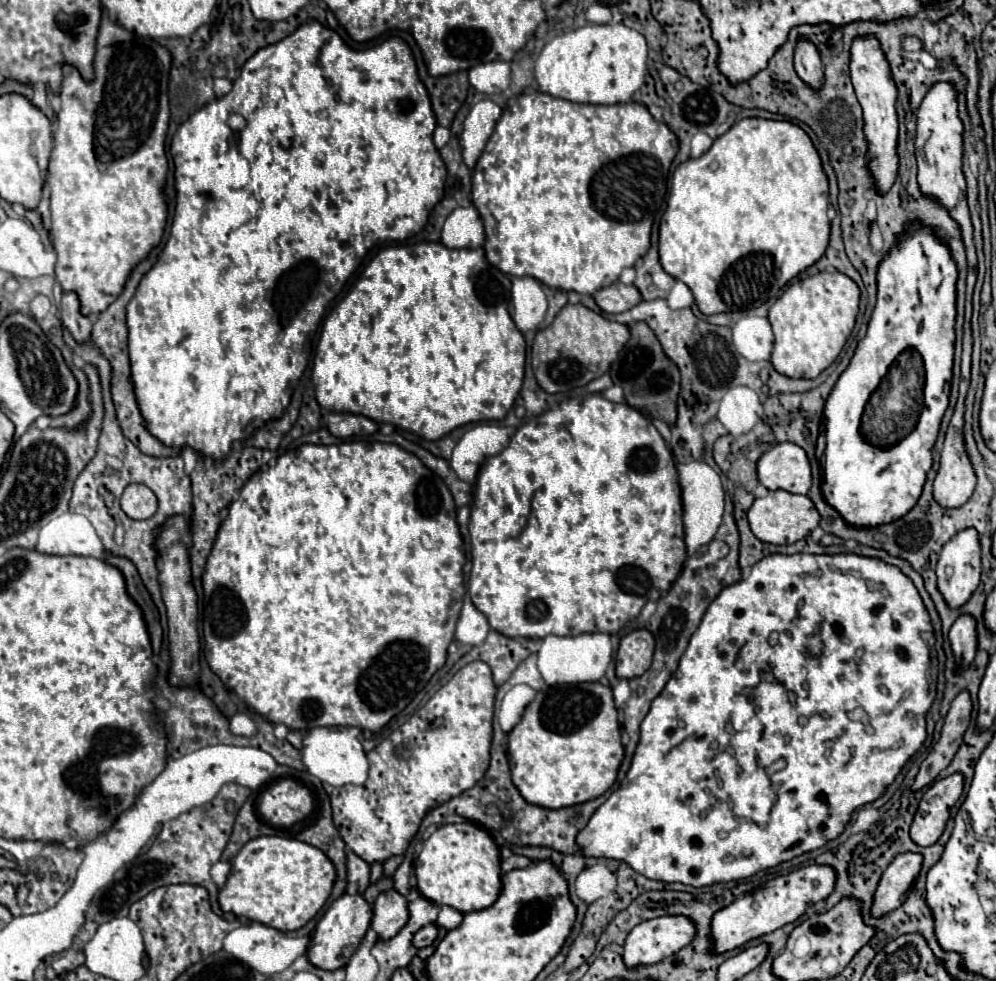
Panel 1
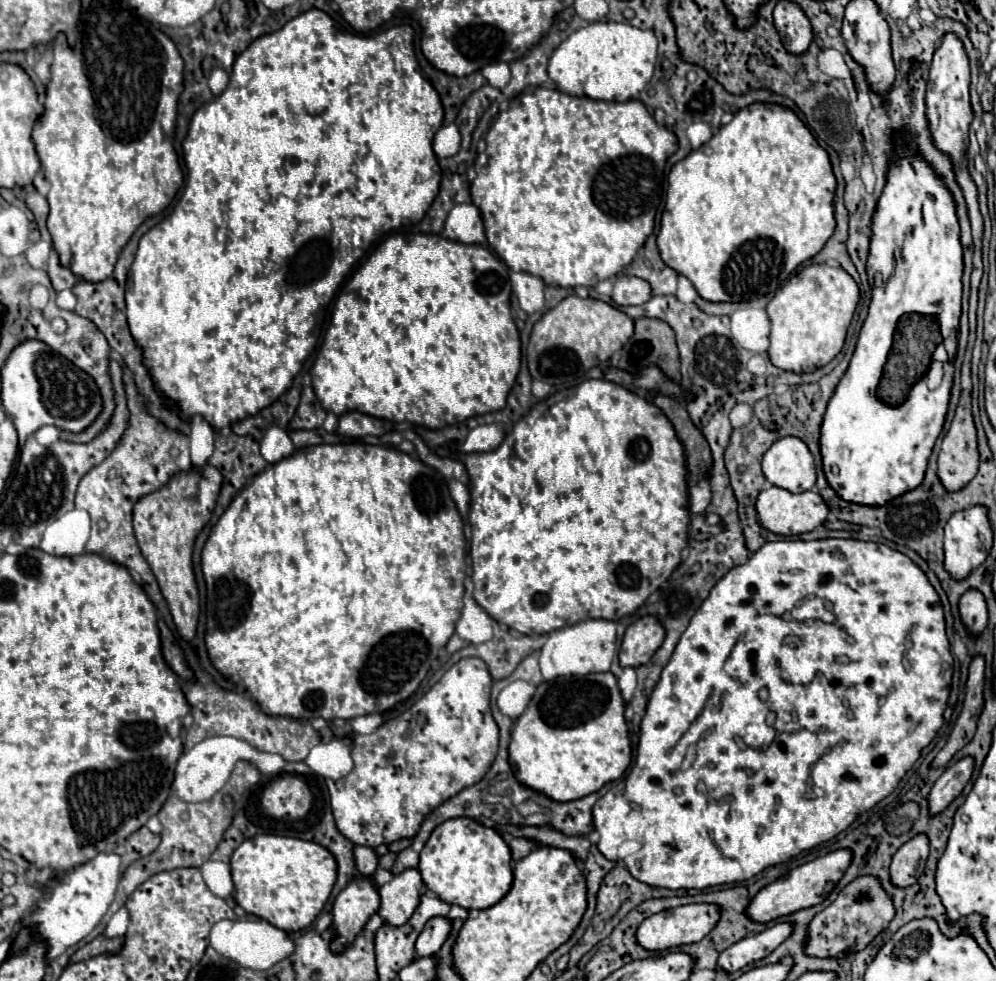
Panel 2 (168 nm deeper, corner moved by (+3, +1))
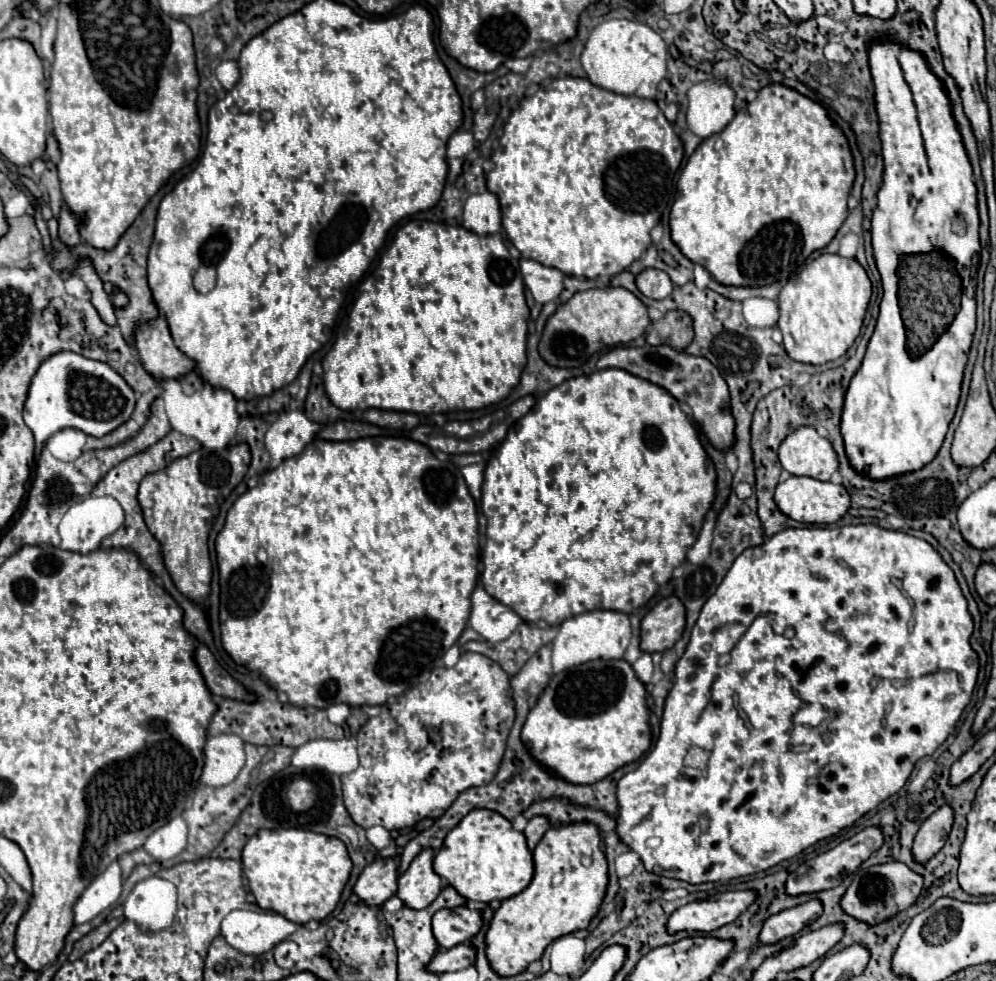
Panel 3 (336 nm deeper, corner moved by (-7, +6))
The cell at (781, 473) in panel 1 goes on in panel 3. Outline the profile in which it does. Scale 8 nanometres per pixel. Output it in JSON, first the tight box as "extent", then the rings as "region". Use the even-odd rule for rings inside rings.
{"extent":[778,426,838,480],"region":[[[802,426],[788,434],[778,448],[778,458],[782,468],[794,476],[830,480],[838,470],[838,460],[830,440],[810,426]]]}

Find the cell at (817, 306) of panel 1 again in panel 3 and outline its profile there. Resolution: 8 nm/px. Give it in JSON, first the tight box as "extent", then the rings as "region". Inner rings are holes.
{"extent":[778,254,872,364],"region":[[[820,254],[800,274],[792,276],[778,296],[778,328],[784,336],[786,354],[804,364],[826,364],[840,358],[854,344],[872,296],[866,270],[854,258]]]}

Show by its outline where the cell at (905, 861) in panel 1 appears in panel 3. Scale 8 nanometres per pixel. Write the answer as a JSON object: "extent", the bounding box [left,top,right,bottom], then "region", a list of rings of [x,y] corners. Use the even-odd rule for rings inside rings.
{"extent":[912,806,952,864],"region":[[[950,806],[938,808],[930,818],[926,818],[914,838],[912,854],[918,864],[926,864],[938,850],[944,846],[946,836],[952,828],[952,812]]]}

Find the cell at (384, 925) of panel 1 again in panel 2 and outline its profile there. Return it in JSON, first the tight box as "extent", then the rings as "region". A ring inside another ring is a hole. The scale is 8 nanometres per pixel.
{"extent":[380,867,422,925],"region":[[[416,867],[404,869],[400,875],[396,875],[390,883],[380,887],[380,915],[390,925],[404,925],[414,909],[420,903],[420,889],[422,889],[422,877]]]}

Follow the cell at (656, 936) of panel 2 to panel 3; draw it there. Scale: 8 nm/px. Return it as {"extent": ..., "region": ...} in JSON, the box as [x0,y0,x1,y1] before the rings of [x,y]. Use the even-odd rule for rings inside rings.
{"extent":[666,890,754,934],"region":[[[738,890],[724,892],[712,900],[690,902],[678,910],[674,910],[666,922],[666,930],[670,934],[676,932],[712,932],[722,928],[724,924],[734,922],[750,904],[754,902],[754,892]]]}

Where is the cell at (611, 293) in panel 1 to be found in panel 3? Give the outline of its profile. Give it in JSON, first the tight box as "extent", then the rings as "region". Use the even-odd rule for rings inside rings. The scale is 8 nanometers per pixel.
{"extent":[636,270,674,300],"region":[[[642,270],[636,276],[636,286],[644,296],[654,300],[662,300],[674,290],[672,280],[662,270]]]}

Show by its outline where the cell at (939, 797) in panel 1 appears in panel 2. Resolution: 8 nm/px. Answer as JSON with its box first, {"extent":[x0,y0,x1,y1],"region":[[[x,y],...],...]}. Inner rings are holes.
{"extent":[928,757,974,813],"region":[[[962,757],[954,765],[950,765],[934,783],[928,803],[930,803],[930,813],[940,813],[944,811],[964,789],[964,785],[970,781],[974,771],[974,759],[972,757]]]}

